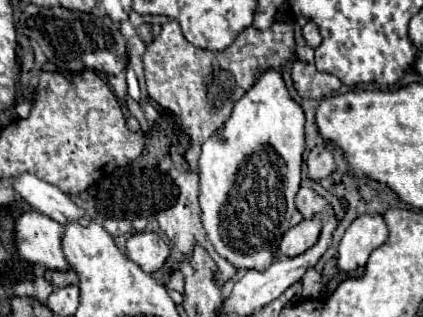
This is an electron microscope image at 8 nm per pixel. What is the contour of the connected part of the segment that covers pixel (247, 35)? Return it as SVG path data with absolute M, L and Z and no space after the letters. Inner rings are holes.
M177 21L163 25L159 39L149 43L143 55L147 91L153 101L175 115L181 131L191 137L191 147L187 149L185 159L193 173L197 173L201 145L231 117L235 101L239 101L265 71L275 69L281 73L293 53L293 25L289 23L275 21L267 31L247 27L237 35L231 47L217 53L191 45L183 37Z

